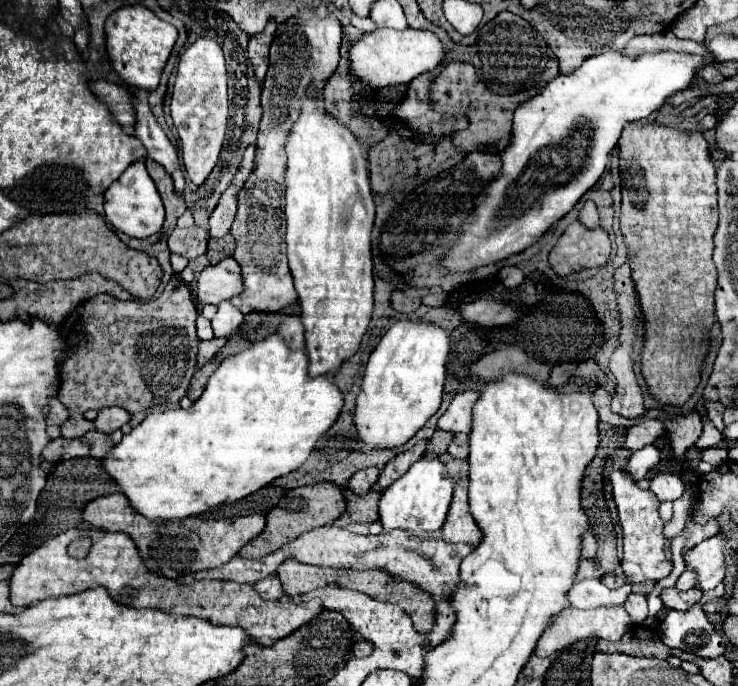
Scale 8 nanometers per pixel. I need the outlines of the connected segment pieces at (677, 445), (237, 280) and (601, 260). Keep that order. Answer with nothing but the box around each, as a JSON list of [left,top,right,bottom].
[[665,412,701,456],[197,258,243,304],[549,220,609,276]]

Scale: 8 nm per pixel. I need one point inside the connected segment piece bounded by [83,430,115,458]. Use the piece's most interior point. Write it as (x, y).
(99, 444)

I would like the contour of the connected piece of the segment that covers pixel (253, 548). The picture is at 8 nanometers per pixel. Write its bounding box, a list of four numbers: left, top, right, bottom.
[239,482,347,558]

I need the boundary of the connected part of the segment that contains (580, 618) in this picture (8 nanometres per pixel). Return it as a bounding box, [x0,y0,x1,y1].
[535,606,631,658]

